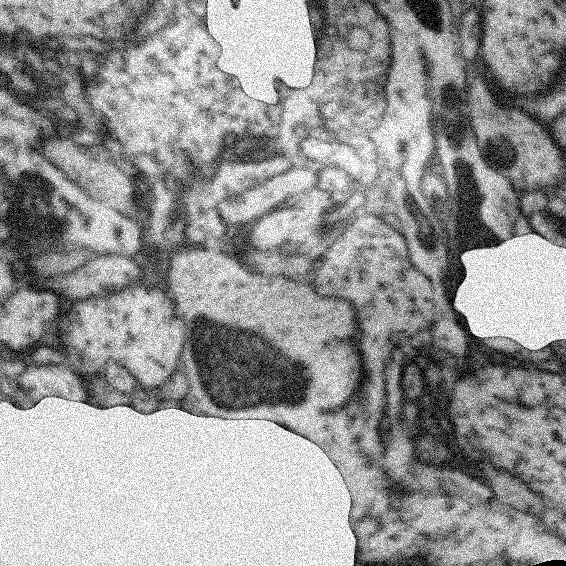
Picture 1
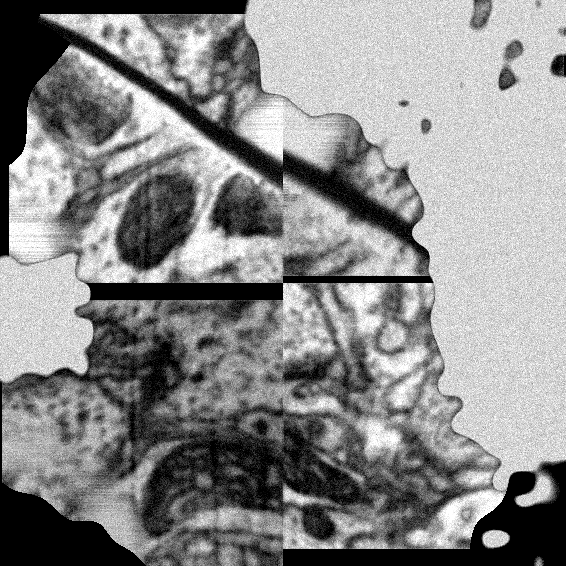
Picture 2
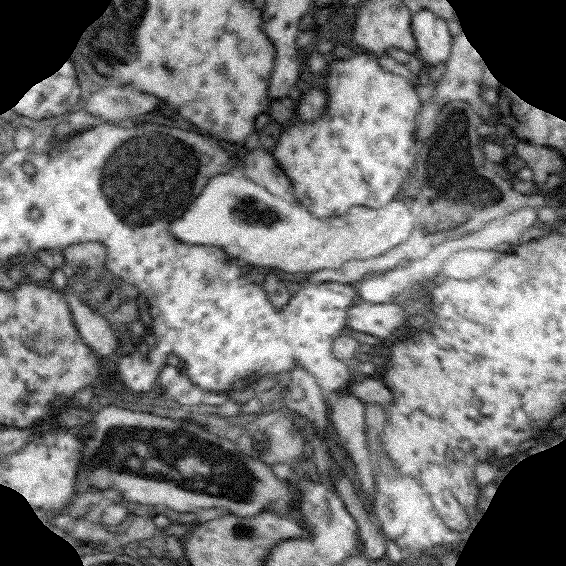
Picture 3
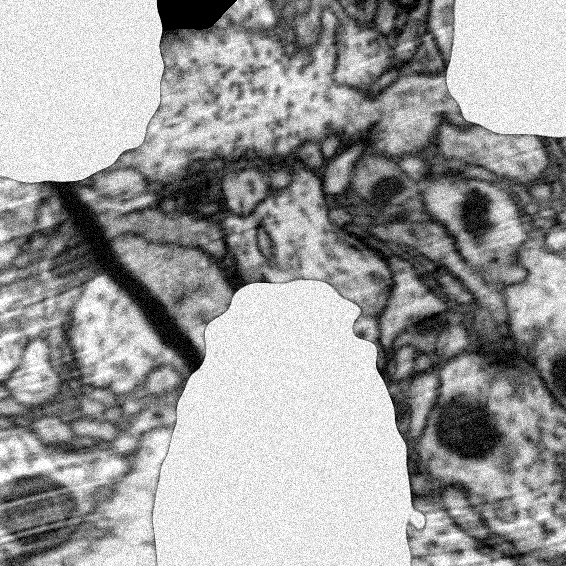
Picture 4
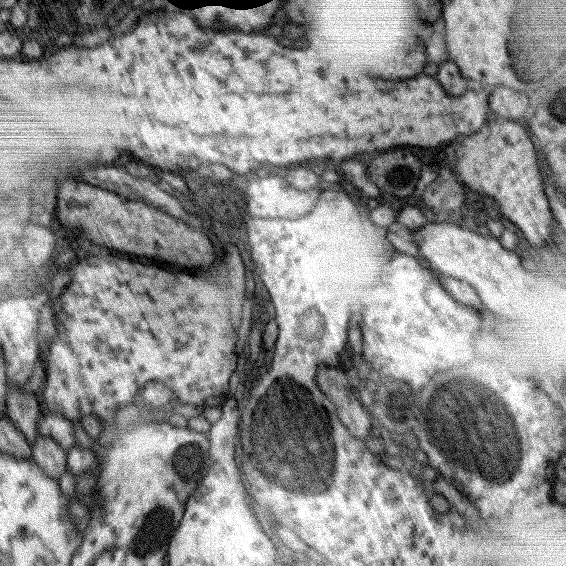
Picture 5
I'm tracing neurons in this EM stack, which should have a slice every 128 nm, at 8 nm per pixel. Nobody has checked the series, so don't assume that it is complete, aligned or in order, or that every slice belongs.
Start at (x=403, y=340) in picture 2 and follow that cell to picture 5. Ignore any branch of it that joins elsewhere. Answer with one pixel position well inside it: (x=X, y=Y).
(x=301, y=178)

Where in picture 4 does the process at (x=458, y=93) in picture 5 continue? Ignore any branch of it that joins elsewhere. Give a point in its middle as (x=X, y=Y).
(x=428, y=60)

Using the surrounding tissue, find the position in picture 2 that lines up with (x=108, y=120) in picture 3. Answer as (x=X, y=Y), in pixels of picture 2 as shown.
(x=108, y=185)

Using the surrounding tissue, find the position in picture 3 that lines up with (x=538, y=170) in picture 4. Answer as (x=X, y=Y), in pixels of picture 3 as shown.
(x=184, y=544)

